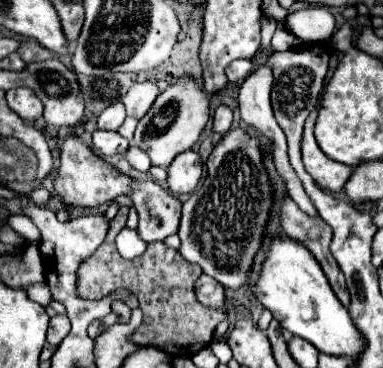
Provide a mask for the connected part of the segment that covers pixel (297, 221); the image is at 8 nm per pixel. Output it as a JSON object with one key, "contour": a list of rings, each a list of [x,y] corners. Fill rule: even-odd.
{"contour":[[[288,196],[284,198],[282,208],[280,208],[280,224],[282,224],[282,230],[286,236],[306,244],[306,248],[316,256],[334,294],[338,296],[342,306],[348,308],[350,296],[346,290],[344,274],[342,274],[340,266],[336,264],[334,256],[330,254],[332,232],[330,232],[328,224],[320,218],[310,218],[304,212],[300,212],[300,208],[296,208],[296,204]]]}

